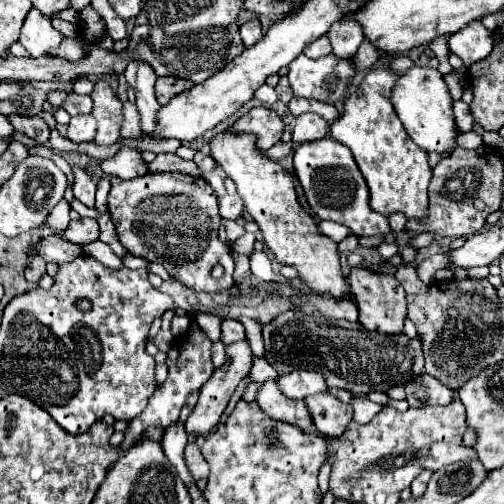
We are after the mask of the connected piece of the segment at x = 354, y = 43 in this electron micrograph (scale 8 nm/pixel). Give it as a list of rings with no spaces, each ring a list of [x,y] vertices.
[[[346,16],[334,22],[326,36],[330,38],[334,54],[338,58],[352,58],[364,40],[364,34],[360,34],[360,24],[352,22],[352,18]]]

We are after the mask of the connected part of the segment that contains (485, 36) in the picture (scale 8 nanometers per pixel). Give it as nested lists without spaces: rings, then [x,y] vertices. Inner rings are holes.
[[[478,20],[472,22],[472,26],[452,34],[448,40],[448,50],[452,54],[456,54],[458,58],[462,58],[466,68],[472,66],[474,62],[480,62],[482,58],[486,58],[490,54],[492,46],[494,46],[492,34]]]

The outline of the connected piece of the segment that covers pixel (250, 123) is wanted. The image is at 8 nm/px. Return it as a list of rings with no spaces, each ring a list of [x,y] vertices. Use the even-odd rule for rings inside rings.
[[[252,108],[248,114],[238,118],[230,130],[234,134],[254,134],[256,148],[268,150],[282,138],[284,124],[276,112],[268,108]]]

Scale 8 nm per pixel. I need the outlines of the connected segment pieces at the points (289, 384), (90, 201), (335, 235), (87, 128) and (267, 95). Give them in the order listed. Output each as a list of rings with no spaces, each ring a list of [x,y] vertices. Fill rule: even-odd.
[[[302,370],[280,376],[278,384],[280,384],[280,390],[292,400],[302,400],[306,396],[320,394],[326,390],[326,382],[324,382],[324,378],[320,378],[320,374],[302,372]]]
[[[72,166],[72,172],[74,172],[74,184],[72,184],[74,196],[76,196],[84,206],[94,208],[96,184],[94,184],[92,178],[84,172],[84,168],[80,168],[80,166]]]
[[[320,222],[320,224],[318,224],[318,228],[320,228],[320,234],[328,236],[328,238],[330,238],[330,240],[334,240],[336,244],[340,244],[344,238],[352,236],[352,234],[350,234],[352,230],[348,230],[348,226],[338,224],[338,222]]]
[[[90,114],[74,116],[66,130],[66,138],[72,142],[92,142],[94,134],[96,134],[96,120]]]
[[[263,84],[260,88],[258,88],[254,94],[254,97],[262,101],[265,105],[273,105],[278,101],[275,89],[267,84]]]

